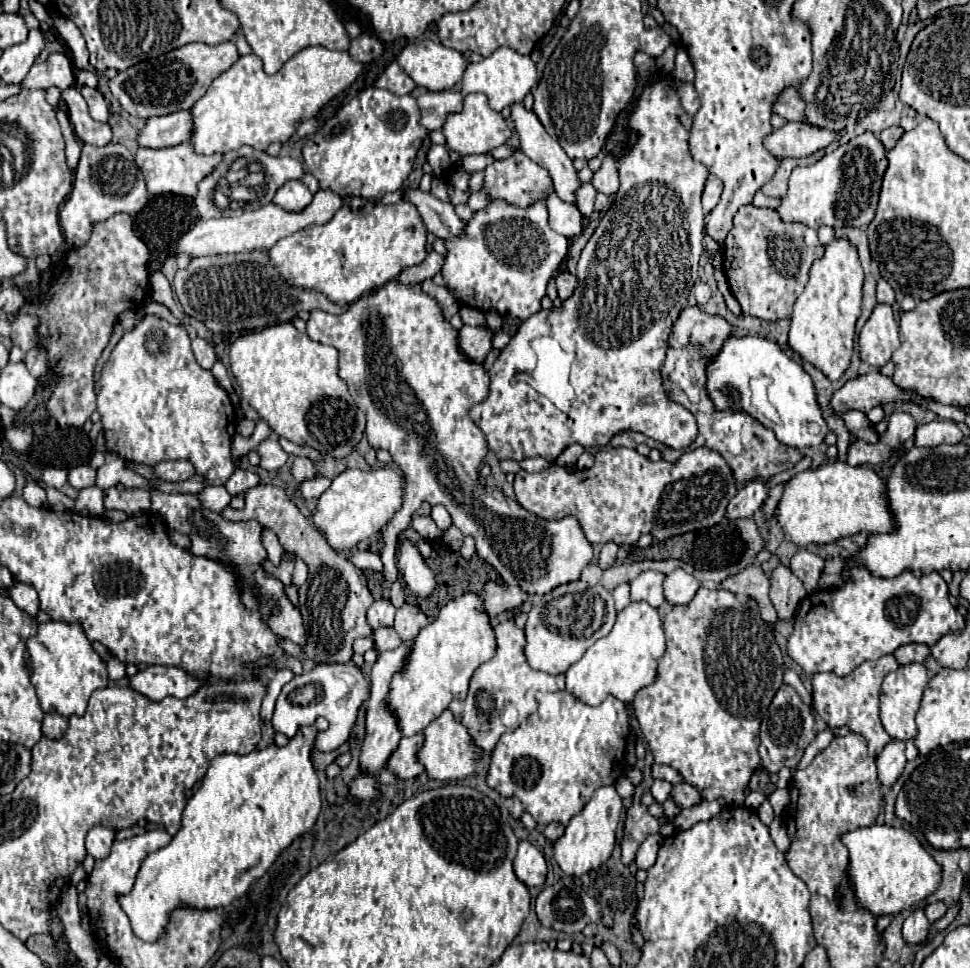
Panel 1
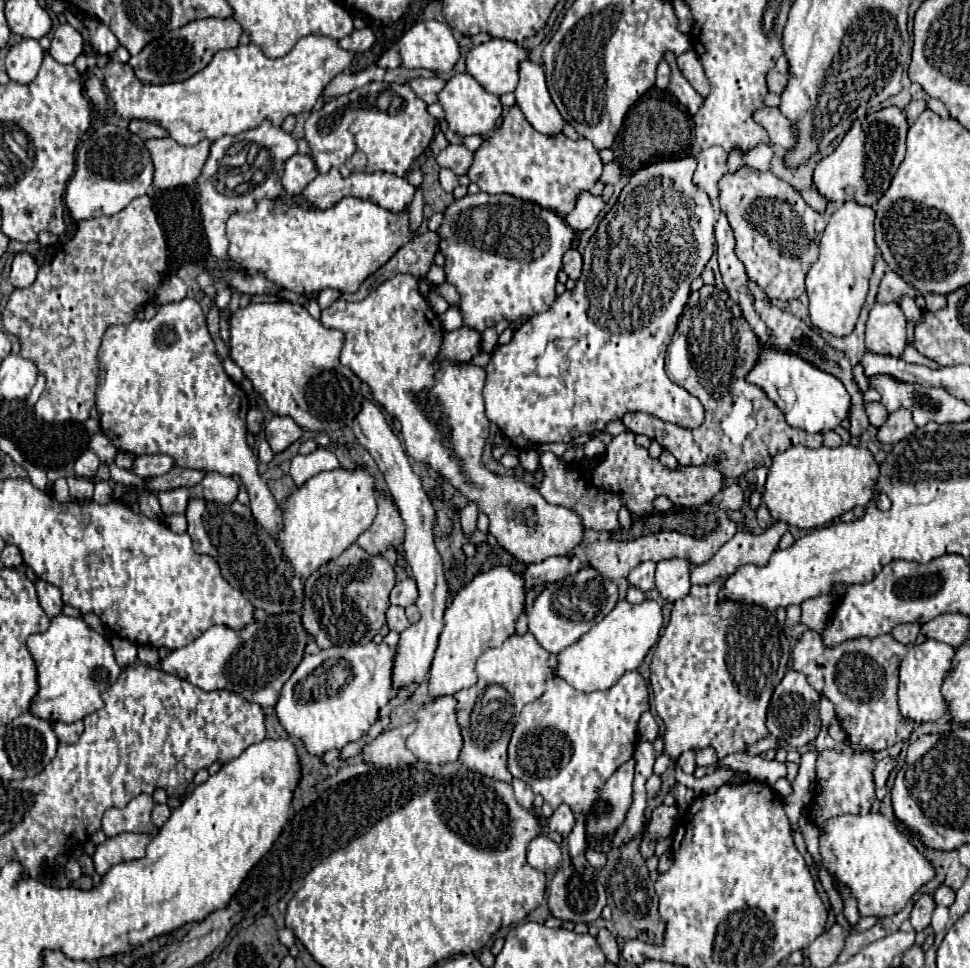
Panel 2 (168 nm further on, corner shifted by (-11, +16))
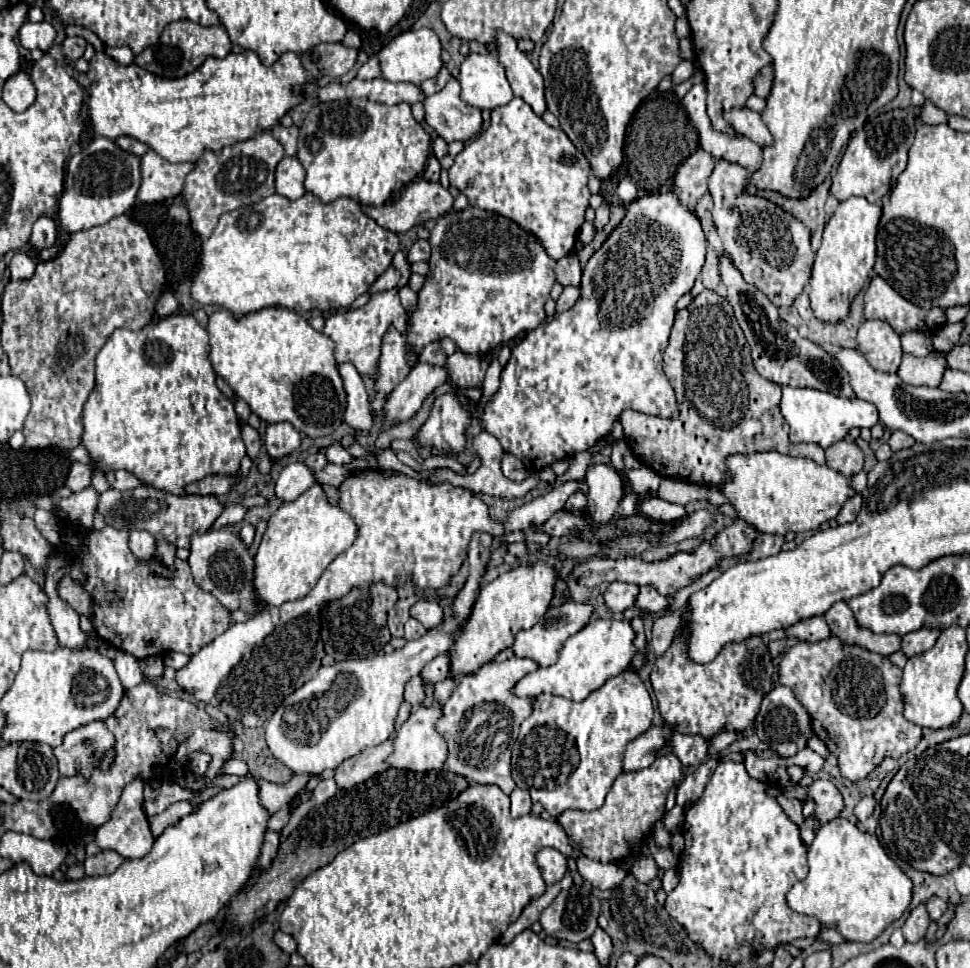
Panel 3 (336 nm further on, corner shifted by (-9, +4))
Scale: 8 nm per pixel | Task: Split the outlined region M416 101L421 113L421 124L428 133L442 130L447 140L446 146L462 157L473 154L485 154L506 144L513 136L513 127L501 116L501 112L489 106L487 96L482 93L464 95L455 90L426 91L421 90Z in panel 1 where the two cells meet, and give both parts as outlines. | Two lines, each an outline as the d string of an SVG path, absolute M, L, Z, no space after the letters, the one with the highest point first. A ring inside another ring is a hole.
M421 90L416 101L421 113L421 124L428 133L442 130L449 115L463 111L464 93L455 90L426 91Z
M482 93L465 95L463 111L449 115L443 125L443 134L447 140L446 146L462 157L473 154L485 154L506 144L513 136L513 127L509 126L508 121L501 116L501 112L493 110L489 106L487 96Z

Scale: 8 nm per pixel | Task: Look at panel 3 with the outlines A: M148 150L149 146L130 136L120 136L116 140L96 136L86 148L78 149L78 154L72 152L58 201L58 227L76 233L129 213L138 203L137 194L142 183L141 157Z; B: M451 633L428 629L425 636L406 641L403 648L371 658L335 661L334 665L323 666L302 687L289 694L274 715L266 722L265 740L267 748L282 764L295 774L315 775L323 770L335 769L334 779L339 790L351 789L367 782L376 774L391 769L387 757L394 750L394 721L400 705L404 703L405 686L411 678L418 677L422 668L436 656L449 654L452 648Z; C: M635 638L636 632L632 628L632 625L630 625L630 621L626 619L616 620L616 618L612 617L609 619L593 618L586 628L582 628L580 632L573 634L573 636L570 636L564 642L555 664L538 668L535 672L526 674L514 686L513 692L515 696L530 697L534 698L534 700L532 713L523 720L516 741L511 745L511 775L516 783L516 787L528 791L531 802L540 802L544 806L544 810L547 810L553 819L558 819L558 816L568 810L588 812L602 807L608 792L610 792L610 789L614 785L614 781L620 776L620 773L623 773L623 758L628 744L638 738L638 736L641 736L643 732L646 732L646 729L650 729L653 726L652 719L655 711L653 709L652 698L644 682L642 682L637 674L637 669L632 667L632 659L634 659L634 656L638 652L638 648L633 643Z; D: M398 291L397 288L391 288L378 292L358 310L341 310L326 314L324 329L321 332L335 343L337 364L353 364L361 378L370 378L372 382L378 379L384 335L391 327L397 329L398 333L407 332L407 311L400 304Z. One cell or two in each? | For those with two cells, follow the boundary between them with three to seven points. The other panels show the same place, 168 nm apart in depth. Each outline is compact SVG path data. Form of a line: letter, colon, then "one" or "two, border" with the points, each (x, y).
A: two, border (115, 140), (120, 147), (140, 157)
B: two, border (392, 735), (382, 743), (364, 747), (345, 759), (335, 769)
C: two, border (631, 667), (610, 677), (581, 701), (574, 701), (549, 692), (543, 692), (534, 699)
D: one

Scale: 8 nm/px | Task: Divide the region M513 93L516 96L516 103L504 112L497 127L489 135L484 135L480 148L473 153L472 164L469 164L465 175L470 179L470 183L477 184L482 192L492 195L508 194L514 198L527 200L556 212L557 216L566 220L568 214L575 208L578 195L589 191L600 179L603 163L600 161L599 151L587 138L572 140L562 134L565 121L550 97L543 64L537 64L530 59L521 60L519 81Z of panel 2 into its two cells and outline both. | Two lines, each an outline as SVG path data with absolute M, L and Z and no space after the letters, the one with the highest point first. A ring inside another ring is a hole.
M521 60L519 81L513 93L524 117L535 130L549 136L562 133L565 121L550 97L543 64Z
M518 103L504 112L497 127L484 135L480 148L473 153L466 176L477 184L482 192L508 194L538 204L556 212L562 220L574 210L578 195L589 191L600 179L603 163L599 151L591 140L572 140L562 133L549 136L535 130L524 117Z

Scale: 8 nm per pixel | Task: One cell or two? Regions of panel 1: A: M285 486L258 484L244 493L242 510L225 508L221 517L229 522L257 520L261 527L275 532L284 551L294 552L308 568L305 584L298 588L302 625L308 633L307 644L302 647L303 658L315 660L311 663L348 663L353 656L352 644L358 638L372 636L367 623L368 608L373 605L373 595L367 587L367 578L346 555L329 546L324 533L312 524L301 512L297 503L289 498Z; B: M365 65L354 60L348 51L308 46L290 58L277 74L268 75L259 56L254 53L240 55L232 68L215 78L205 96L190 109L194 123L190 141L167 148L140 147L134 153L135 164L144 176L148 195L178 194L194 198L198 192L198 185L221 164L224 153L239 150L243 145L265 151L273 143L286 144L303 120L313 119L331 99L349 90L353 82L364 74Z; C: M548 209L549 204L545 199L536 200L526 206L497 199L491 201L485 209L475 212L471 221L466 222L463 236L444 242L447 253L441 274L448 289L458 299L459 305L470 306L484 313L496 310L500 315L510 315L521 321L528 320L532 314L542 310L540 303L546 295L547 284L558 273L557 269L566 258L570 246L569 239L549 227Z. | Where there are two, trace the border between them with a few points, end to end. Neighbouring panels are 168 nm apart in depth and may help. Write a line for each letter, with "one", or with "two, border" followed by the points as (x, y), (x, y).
A: one
B: two, border (190, 141), (193, 148), (199, 153), (223, 153)
C: one

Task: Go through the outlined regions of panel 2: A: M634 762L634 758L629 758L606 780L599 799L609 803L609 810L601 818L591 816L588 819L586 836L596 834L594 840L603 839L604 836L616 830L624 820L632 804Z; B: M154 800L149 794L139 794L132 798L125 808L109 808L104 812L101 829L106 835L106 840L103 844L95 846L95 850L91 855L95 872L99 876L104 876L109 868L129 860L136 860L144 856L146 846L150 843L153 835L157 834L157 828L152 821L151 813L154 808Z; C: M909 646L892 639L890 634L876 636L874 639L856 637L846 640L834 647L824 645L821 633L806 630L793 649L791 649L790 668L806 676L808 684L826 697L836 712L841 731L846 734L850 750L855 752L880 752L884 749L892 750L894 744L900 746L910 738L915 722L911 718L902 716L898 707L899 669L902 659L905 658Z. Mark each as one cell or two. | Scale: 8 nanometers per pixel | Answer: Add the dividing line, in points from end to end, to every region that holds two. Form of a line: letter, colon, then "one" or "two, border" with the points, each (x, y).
A: one
B: two, border (152, 835), (143, 832), (123, 832), (106, 837)
C: one

